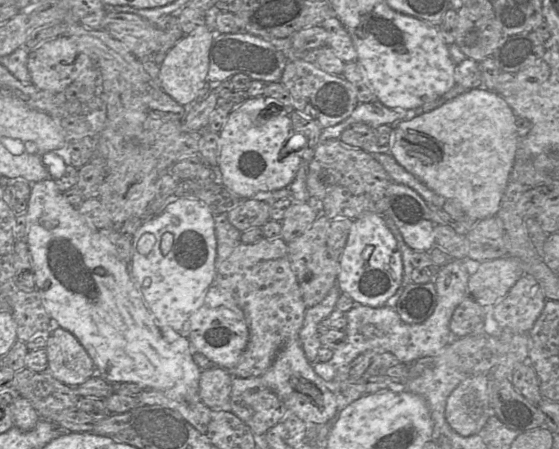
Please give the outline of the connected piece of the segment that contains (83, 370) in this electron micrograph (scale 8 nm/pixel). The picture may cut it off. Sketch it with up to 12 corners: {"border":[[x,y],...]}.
{"border":[[50,333],[47,371],[75,387],[96,373],[78,339]]}

